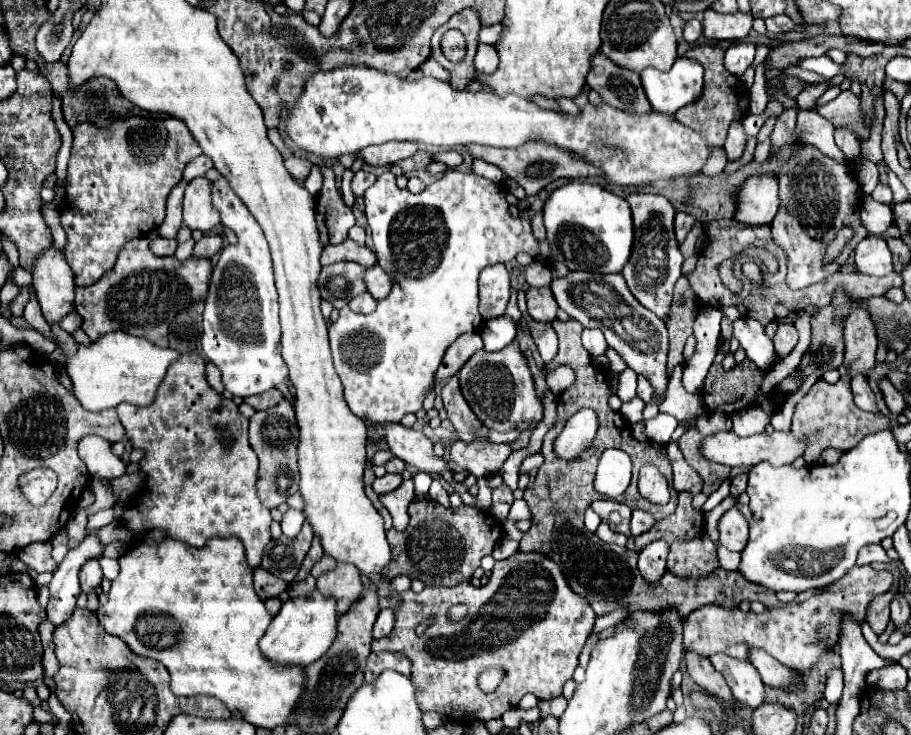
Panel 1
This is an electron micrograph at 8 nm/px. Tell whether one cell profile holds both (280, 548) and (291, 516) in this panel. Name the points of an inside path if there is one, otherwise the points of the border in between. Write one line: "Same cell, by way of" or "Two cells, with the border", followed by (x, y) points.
Two cells, with the border (283, 535), (287, 536), (288, 538), (296, 538), (296, 536), (298, 536), (298, 534), (300, 533), (302, 526), (305, 523)

